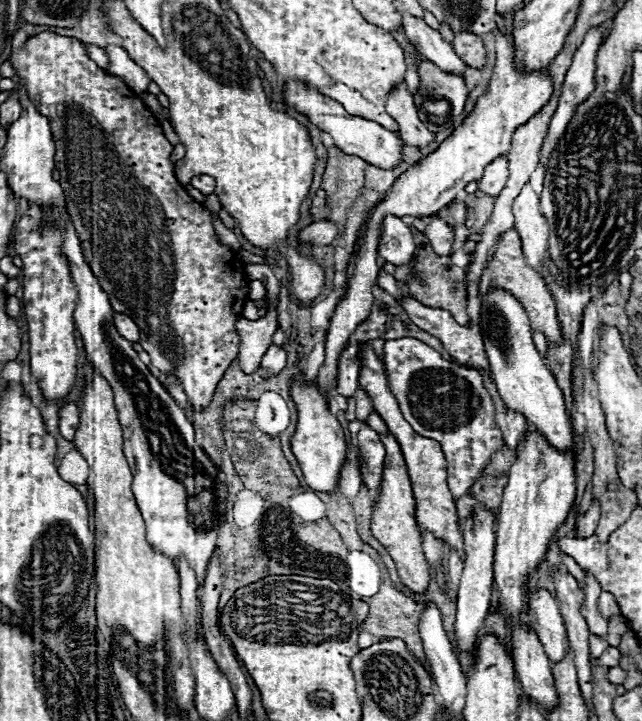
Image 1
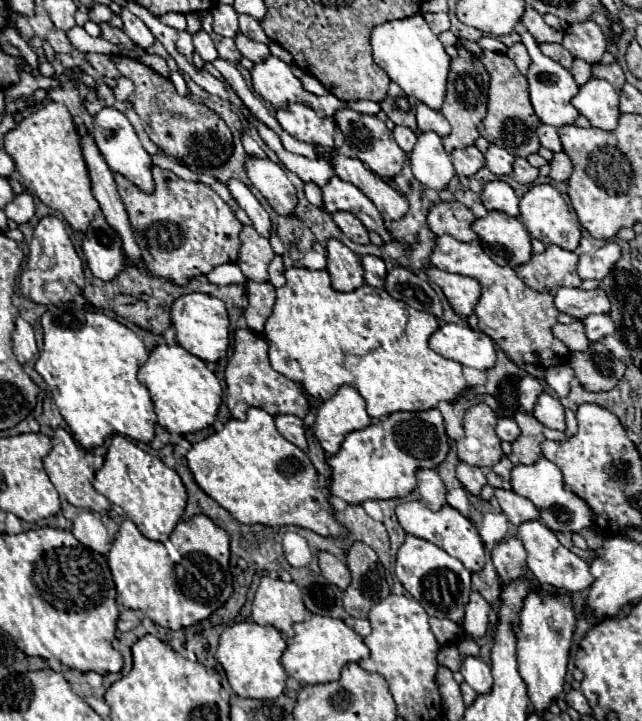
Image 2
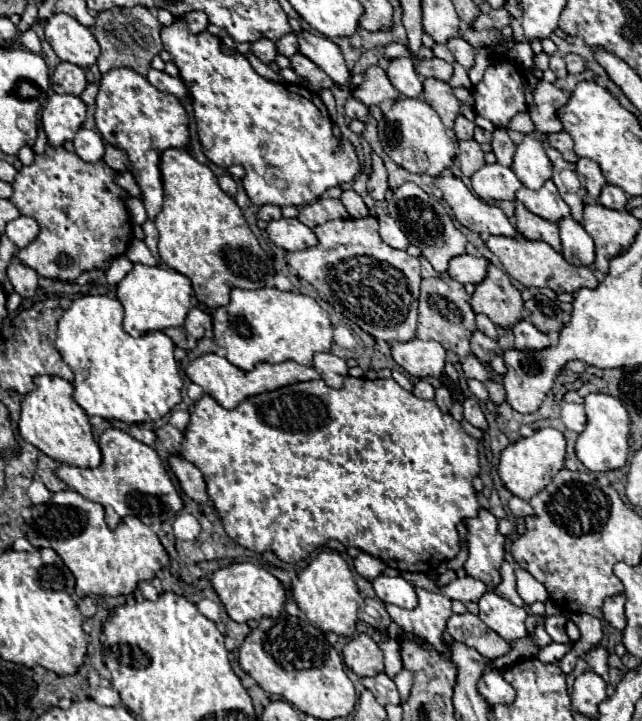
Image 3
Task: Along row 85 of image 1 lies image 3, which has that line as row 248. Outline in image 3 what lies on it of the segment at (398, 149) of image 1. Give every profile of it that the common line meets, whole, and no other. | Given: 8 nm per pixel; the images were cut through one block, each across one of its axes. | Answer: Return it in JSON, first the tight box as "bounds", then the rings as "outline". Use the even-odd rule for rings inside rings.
{"bounds":[266,218,316,250],"outline":[[[280,218],[268,222],[266,228],[270,240],[276,246],[282,246],[284,250],[304,250],[316,244],[316,236],[312,230],[302,224],[298,218]]]}

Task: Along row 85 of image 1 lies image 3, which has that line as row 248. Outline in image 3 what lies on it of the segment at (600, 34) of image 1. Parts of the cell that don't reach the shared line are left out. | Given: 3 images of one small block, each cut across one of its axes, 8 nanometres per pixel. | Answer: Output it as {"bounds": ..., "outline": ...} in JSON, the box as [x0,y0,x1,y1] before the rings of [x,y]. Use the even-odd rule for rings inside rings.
{"bounds":[560,218,594,266],"outline":[[[562,218],[560,222],[560,240],[562,240],[562,256],[572,266],[592,266],[594,264],[594,242],[582,224],[576,224],[572,218]]]}

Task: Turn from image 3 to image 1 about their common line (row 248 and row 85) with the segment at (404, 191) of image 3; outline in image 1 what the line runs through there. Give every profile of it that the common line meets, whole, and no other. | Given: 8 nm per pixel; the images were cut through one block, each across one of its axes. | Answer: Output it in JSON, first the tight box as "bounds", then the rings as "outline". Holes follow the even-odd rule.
{"bounds":[414,60,468,132],"outline":[[[422,60],[418,68],[418,76],[420,76],[420,88],[418,94],[414,94],[414,102],[418,106],[420,120],[432,132],[442,132],[450,126],[450,122],[454,122],[462,114],[468,98],[468,88],[460,76],[446,74],[428,60]],[[436,100],[446,100],[450,104],[450,120],[446,124],[430,122],[430,114],[424,108],[424,102],[436,102]]]}

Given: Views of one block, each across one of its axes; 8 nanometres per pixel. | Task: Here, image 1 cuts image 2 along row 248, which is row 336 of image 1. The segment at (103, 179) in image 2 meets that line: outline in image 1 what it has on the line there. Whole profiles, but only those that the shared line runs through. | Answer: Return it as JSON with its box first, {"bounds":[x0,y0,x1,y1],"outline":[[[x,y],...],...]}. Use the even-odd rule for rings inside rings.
{"bounds":[114,314,140,342],"outline":[[[114,314],[114,322],[116,322],[116,328],[118,328],[118,332],[124,336],[124,338],[128,338],[130,342],[136,342],[138,338],[140,338],[140,330],[138,330],[138,326],[126,316],[126,314]]]}

